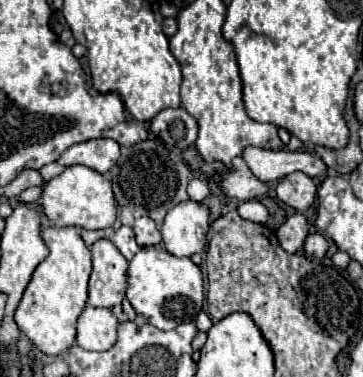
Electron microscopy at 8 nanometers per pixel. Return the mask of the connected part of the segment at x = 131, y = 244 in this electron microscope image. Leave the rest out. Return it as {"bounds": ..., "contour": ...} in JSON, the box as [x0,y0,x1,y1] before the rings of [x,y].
{"bounds":[112,227,140,261],"contour":[[[120,227],[118,231],[116,231],[116,235],[112,237],[112,243],[120,249],[120,253],[130,261],[134,255],[136,255],[136,251],[140,249],[138,247],[138,243],[136,243],[136,239],[134,239],[134,231],[130,229],[130,227]]]}

